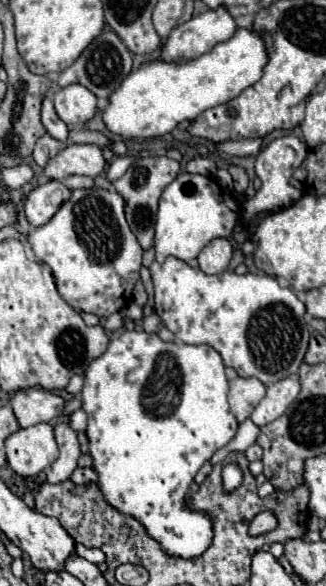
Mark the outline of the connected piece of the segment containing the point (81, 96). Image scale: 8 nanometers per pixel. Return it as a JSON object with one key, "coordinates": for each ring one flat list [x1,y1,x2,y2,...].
{"coordinates":[[69,85,55,93,55,111,69,125,85,125,97,113,95,95,83,85]]}

